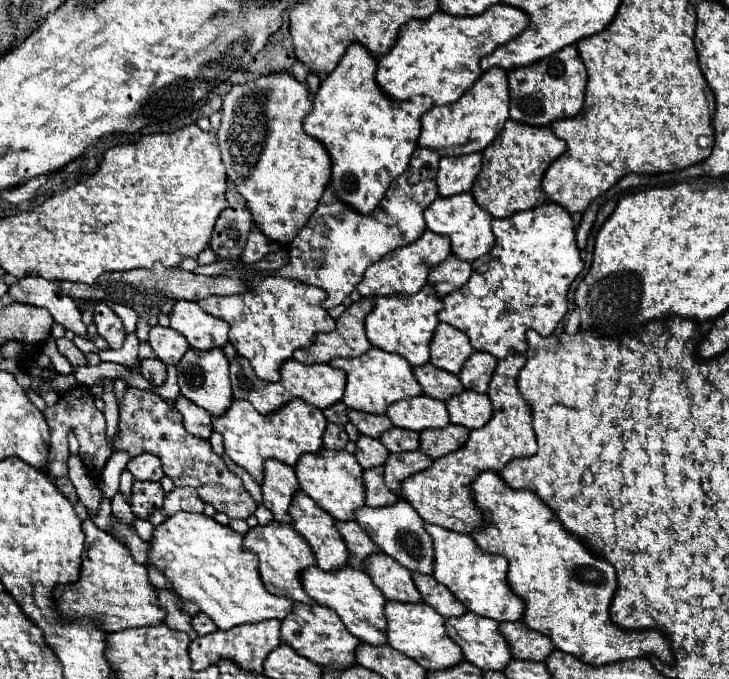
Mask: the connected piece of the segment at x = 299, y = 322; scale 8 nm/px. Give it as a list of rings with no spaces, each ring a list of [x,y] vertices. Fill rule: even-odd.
[[[250,276],[246,286],[248,290],[242,294],[208,296],[198,304],[210,316],[230,324],[230,342],[240,356],[250,360],[256,376],[276,382],[282,362],[290,360],[296,348],[312,344],[314,334],[332,332],[336,328],[336,320],[322,308],[322,302],[326,300],[326,292],[322,288],[280,276]]]

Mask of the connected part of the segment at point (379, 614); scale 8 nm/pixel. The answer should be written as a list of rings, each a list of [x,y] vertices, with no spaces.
[[[310,566],[300,574],[300,582],[304,592],[316,600],[318,604],[334,610],[340,620],[344,622],[344,626],[348,628],[350,634],[354,634],[356,638],[360,638],[362,642],[368,644],[386,644],[384,638],[384,602],[386,598],[382,596],[382,592],[372,584],[370,576],[362,570],[354,570],[350,566],[342,566],[338,570],[322,570],[318,566]]]

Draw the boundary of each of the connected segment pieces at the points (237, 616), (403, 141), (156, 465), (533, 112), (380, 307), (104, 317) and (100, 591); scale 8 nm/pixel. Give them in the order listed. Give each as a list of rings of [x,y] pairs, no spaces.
[[[176,512],[174,516],[168,516],[166,522],[154,526],[152,540],[148,542],[148,564],[156,566],[166,580],[172,584],[174,592],[186,600],[194,602],[220,630],[228,630],[240,624],[254,624],[270,618],[286,618],[286,614],[292,610],[292,600],[284,600],[280,596],[270,594],[258,574],[258,562],[256,556],[250,552],[244,552],[242,548],[242,534],[234,532],[230,526],[222,526],[214,518],[206,514],[196,512]]]
[[[352,44],[346,50],[334,72],[330,72],[320,84],[314,96],[314,110],[304,118],[304,130],[320,140],[332,158],[332,186],[342,202],[348,202],[362,214],[370,214],[380,204],[388,186],[406,170],[420,136],[420,118],[432,106],[434,104],[428,96],[416,96],[410,100],[388,98],[376,82],[376,58],[362,44]]]
[[[142,452],[140,456],[132,458],[126,468],[132,472],[134,480],[158,480],[160,482],[164,476],[160,458],[150,452]]]
[[[566,46],[560,52],[546,56],[530,66],[512,68],[508,72],[510,82],[510,118],[532,126],[548,126],[558,118],[572,118],[584,106],[586,66],[574,46]]]
[[[426,284],[418,294],[394,294],[394,296],[378,296],[374,310],[366,316],[366,336],[372,346],[396,352],[404,356],[410,366],[422,366],[430,360],[428,346],[434,336],[438,320],[438,312],[442,310],[442,300],[436,296],[436,290]]]
[[[86,302],[82,306],[82,312],[86,310],[88,304],[92,304],[92,308],[94,308],[94,324],[98,328],[98,334],[108,342],[108,346],[112,350],[122,348],[126,332],[124,332],[124,324],[116,316],[116,312],[106,302]]]
[[[84,520],[86,548],[82,558],[80,580],[58,584],[54,588],[54,610],[62,620],[92,618],[104,632],[118,632],[136,626],[154,626],[164,620],[164,610],[158,604],[156,588],[148,580],[146,566],[132,560],[128,548],[116,538],[100,530],[92,520]]]

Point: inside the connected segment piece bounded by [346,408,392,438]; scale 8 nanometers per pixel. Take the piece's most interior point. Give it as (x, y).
(372, 424)

